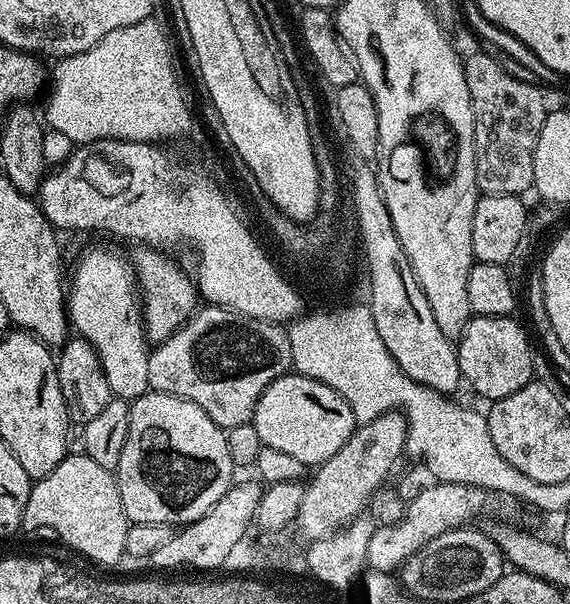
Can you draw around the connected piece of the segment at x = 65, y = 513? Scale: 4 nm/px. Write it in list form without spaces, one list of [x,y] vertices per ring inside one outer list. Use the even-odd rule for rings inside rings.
[[[84,454],[66,456],[59,466],[55,466],[55,470],[51,470],[51,474],[30,487],[21,519],[24,531],[37,532],[40,528],[46,528],[58,536],[56,539],[66,549],[75,550],[105,568],[126,559],[125,543],[129,526],[123,502],[119,498],[116,475],[103,470],[99,462]]]

